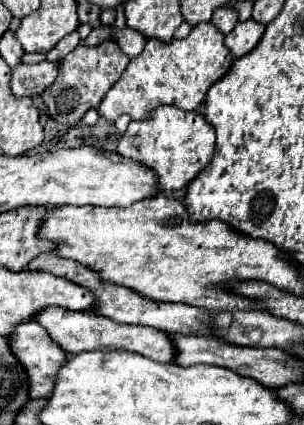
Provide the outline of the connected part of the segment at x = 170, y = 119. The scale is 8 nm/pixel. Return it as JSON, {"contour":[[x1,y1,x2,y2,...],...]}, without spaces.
{"contour":[[163,105,141,121,131,121,117,143,117,153,129,157,157,175,161,191,187,187,199,171,211,161,215,149,215,131,199,113,183,111,175,105]]}

